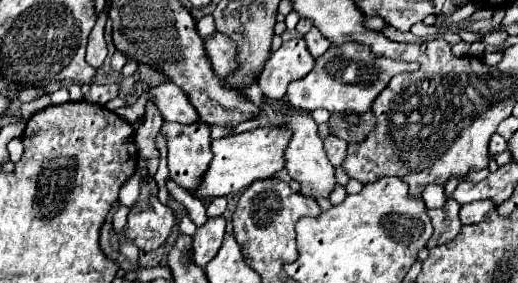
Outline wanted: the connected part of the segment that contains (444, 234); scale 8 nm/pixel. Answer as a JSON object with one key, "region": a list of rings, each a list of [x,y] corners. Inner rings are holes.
{"region":[[[447,199],[445,207],[441,209],[431,209],[429,211],[429,217],[431,217],[431,223],[433,223],[433,237],[429,239],[427,243],[427,249],[435,247],[437,243],[447,243],[451,239],[457,237],[457,233],[461,231],[461,219],[459,219],[459,209],[461,205],[457,205],[457,201],[453,199]]]}

